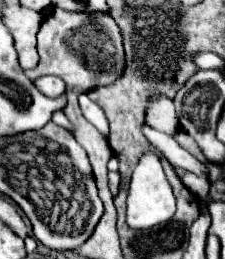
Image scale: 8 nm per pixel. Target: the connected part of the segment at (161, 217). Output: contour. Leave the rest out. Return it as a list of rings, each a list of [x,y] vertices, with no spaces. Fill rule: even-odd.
[[[150,151],[146,153],[140,163],[134,169],[130,191],[128,191],[128,225],[132,229],[145,230],[154,226],[169,223],[176,213],[176,199],[172,193],[172,187],[164,175],[160,155]]]

